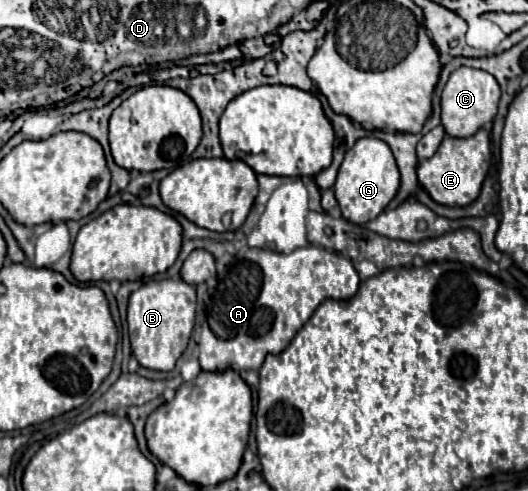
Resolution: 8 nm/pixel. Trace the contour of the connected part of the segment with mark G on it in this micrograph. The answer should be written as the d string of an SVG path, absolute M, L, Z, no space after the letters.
M359 138L345 154L333 190L345 220L353 224L365 224L377 218L399 190L399 168L389 144L379 138Z

